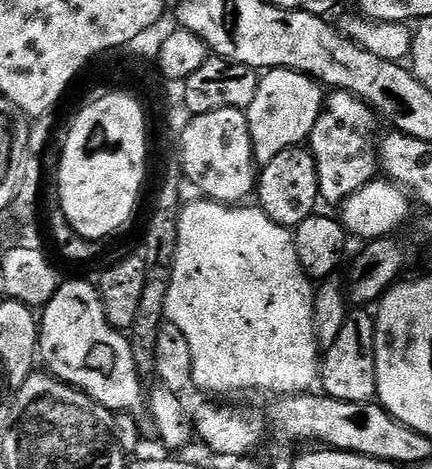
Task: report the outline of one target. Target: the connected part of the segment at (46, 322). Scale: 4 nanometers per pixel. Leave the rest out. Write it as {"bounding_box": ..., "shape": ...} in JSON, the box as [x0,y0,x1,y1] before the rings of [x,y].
{"bounding_box":[38,281,146,412],"shape":[[[61,281],[52,299],[42,307],[38,318],[38,358],[44,361],[45,368],[52,373],[49,375],[55,381],[76,387],[106,410],[137,412],[145,409],[146,390],[136,371],[129,339],[106,320],[100,291],[93,283],[91,286],[88,282]]]}

